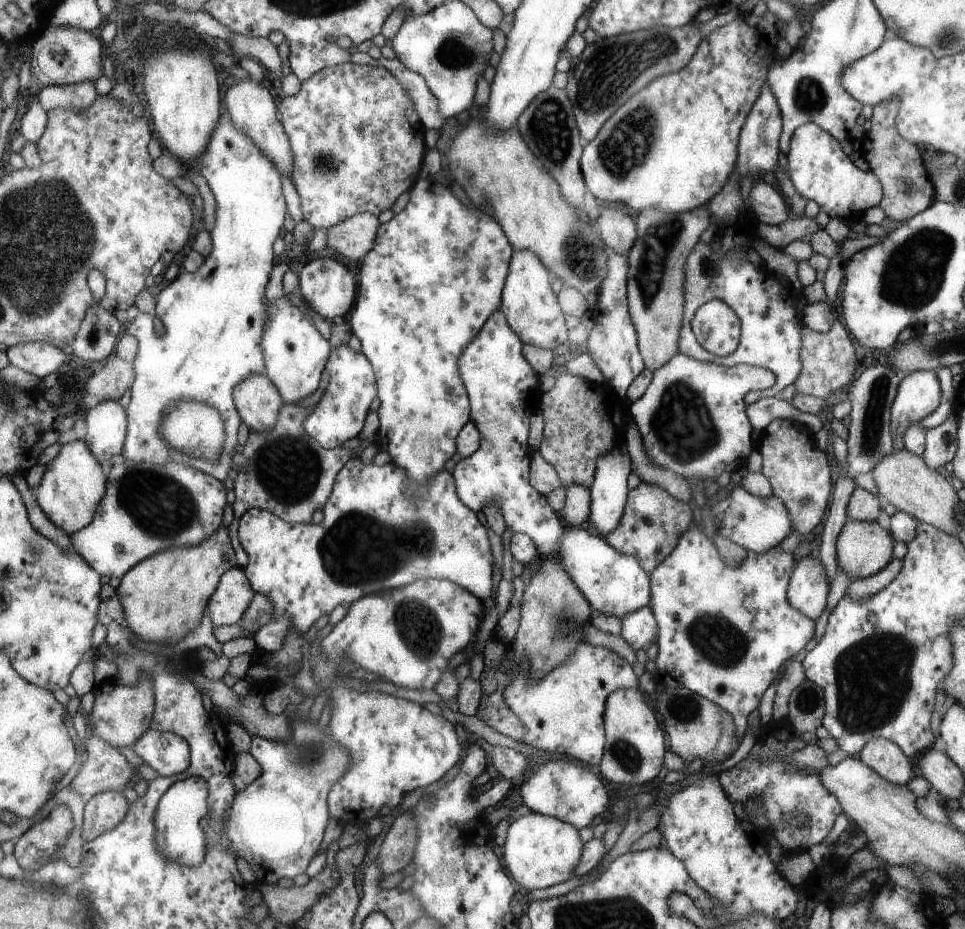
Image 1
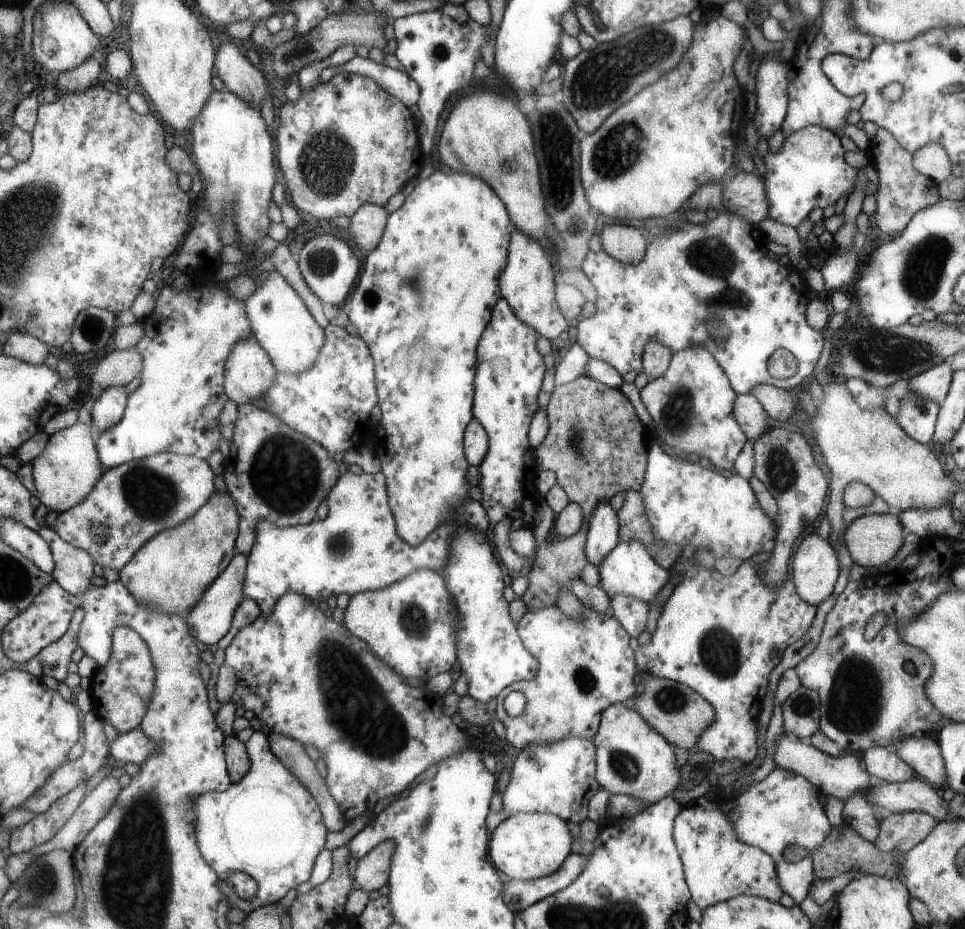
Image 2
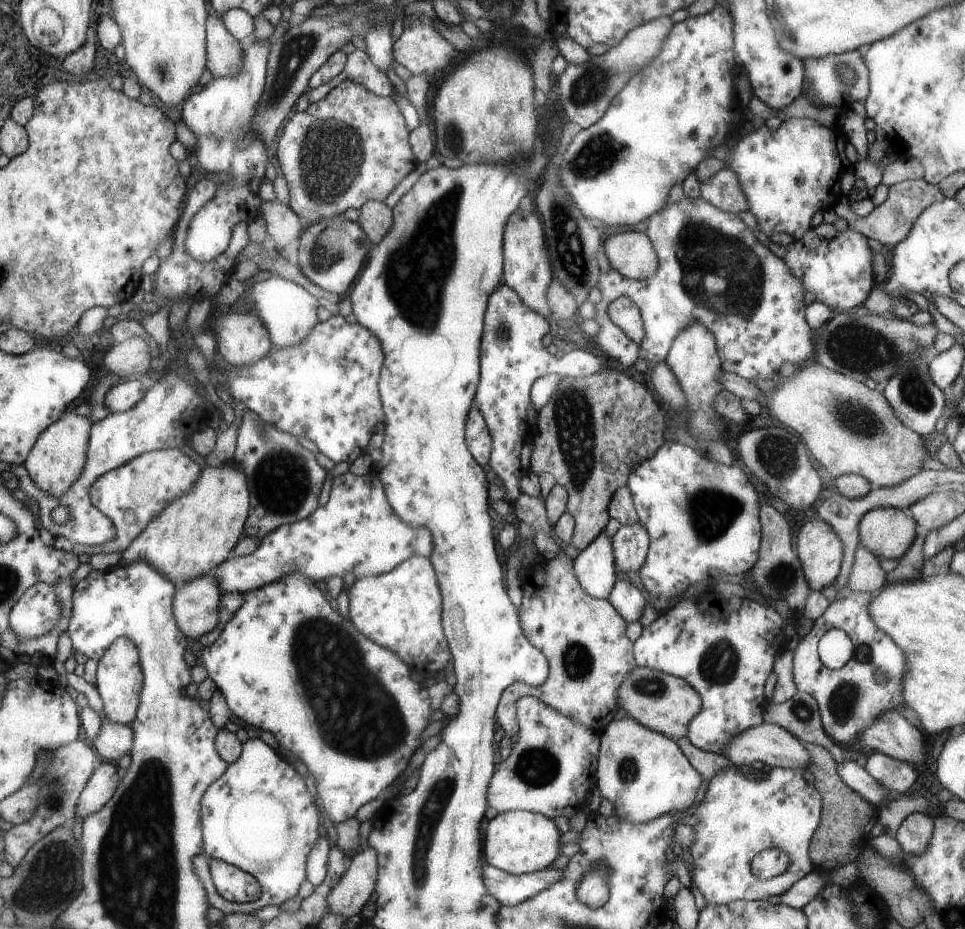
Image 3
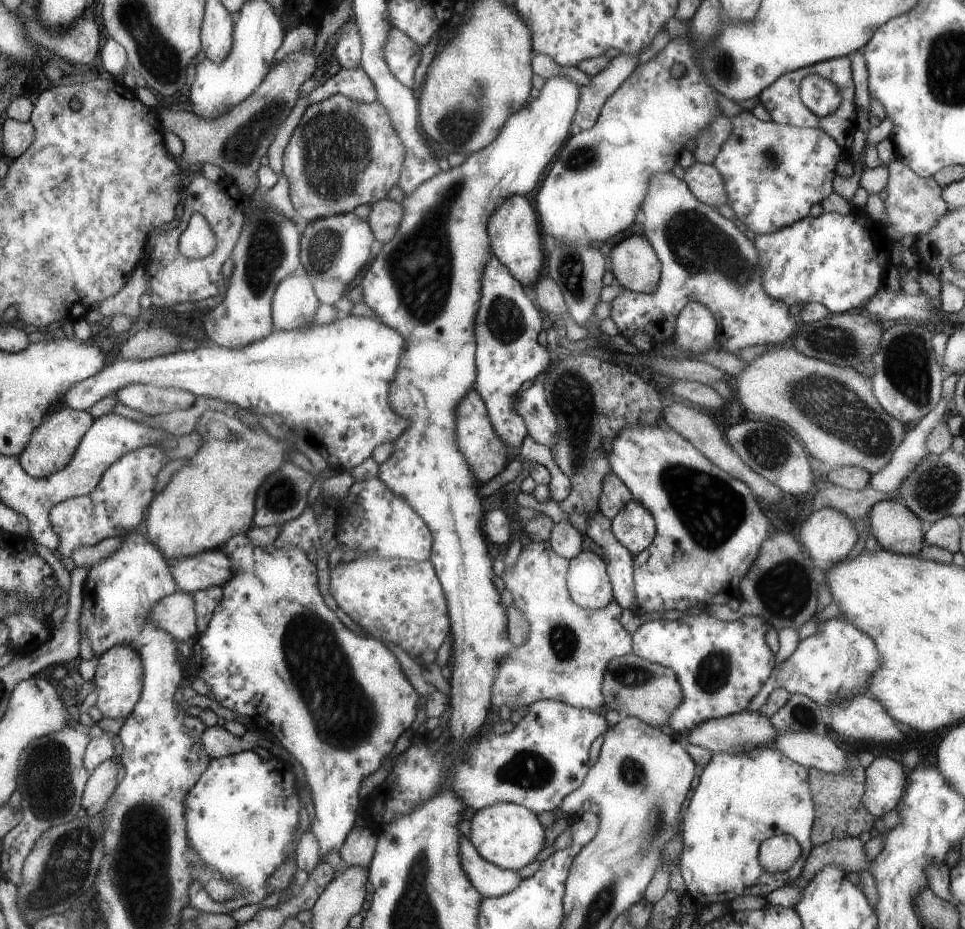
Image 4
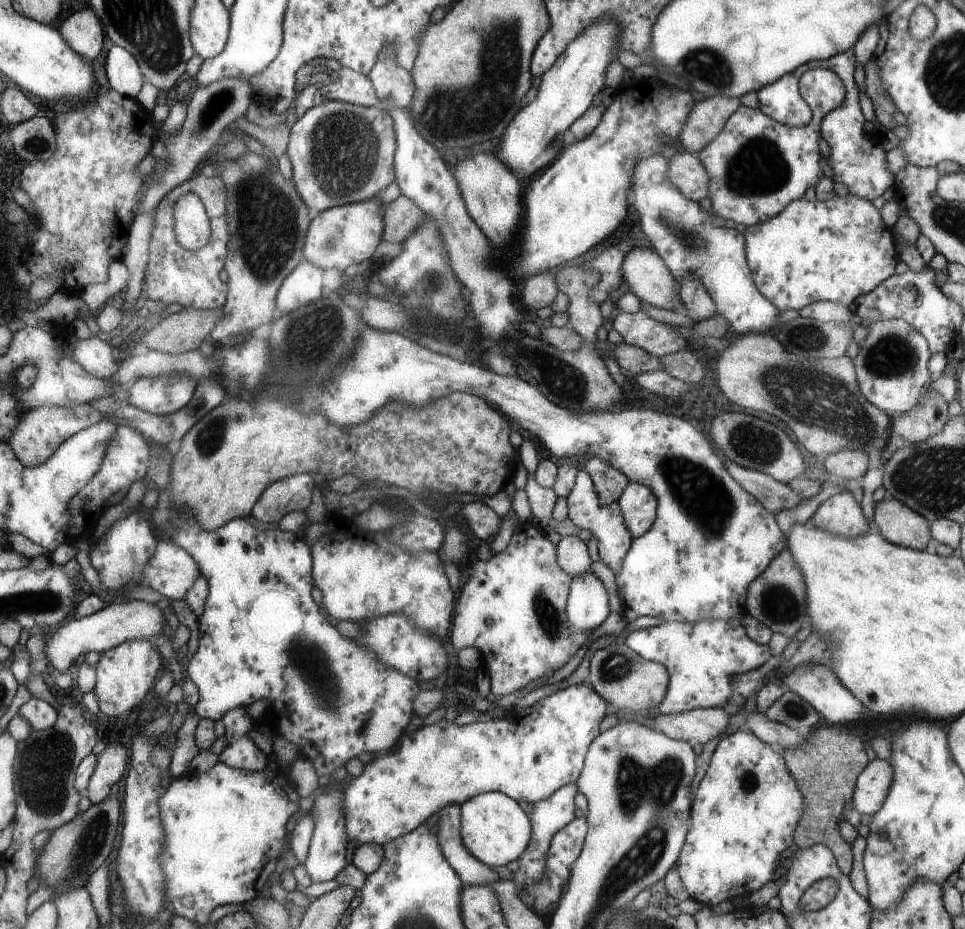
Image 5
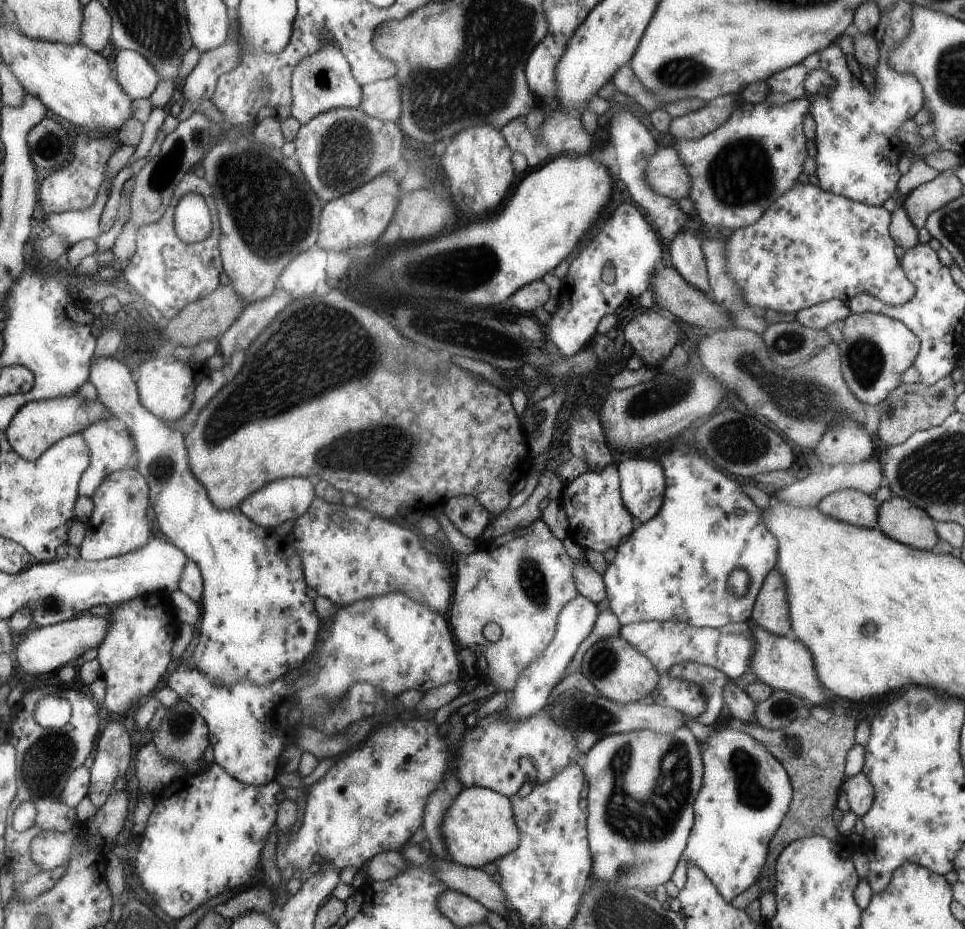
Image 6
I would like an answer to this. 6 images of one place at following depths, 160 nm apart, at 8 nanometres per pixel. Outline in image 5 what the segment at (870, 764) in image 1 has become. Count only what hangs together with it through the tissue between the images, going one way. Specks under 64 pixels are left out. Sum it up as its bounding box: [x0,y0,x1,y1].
[853,757,893,816]

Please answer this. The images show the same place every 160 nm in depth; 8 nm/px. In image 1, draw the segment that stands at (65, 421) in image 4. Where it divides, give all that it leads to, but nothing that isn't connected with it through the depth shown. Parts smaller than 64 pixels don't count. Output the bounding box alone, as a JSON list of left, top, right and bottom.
[35,440,108,536]

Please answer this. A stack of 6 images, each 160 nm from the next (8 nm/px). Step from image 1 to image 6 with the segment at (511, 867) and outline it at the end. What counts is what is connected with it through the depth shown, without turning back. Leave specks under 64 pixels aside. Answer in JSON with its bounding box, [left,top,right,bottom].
[440,787,520,869]

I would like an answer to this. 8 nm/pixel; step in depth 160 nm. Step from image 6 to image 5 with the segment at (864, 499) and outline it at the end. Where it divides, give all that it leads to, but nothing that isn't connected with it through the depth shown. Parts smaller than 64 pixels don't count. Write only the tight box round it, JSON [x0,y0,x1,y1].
[810,493,873,537]

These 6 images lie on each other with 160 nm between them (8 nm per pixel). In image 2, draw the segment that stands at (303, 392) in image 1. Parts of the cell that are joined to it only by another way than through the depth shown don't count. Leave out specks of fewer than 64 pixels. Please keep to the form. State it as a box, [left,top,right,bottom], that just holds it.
[245,271,325,374]

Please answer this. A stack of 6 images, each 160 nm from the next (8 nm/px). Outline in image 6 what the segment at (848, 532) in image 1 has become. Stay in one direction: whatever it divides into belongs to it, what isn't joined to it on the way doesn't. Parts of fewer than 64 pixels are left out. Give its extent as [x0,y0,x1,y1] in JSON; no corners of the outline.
[877,497,937,551]

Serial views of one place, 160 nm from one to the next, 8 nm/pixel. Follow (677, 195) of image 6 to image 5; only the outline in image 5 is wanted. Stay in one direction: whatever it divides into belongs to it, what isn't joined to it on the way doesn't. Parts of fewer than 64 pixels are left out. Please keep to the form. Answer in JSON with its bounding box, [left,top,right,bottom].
[667,151,709,201]

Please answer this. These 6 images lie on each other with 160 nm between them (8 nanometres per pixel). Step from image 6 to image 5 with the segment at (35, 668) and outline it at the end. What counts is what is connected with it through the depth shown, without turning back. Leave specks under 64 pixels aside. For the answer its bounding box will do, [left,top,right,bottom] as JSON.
[45,599,165,673]

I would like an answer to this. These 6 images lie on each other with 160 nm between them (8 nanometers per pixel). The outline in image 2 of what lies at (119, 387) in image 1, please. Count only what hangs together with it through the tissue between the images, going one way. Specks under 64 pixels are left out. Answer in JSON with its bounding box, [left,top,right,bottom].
[93,346,144,390]

